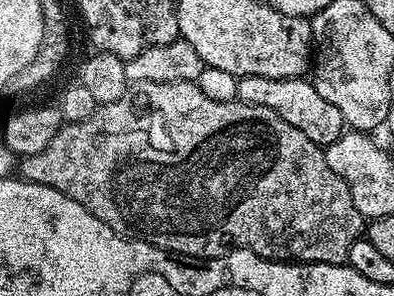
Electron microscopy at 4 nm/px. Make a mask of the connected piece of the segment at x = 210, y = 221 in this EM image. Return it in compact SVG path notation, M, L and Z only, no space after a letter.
M198 82L140 83L117 101L102 104L92 119L62 126L47 149L32 156L22 156L17 171L28 183L45 185L49 189L65 193L65 197L73 197L77 205L85 205L85 209L89 209L93 217L105 221L109 229L124 235L126 239L140 239L163 251L196 261L221 259L228 251L240 250L252 251L262 259L276 261L346 264L349 245L360 239L365 231L365 220L357 205L353 205L353 193L349 193L349 185L345 185L345 181L341 181L341 177L337 177L337 173L329 169L329 161L325 161L323 148L309 141L309 137L305 137L301 129L293 129L289 121L277 117L273 109L238 101L212 101L210 97L205 97L205 93L201 93Z

